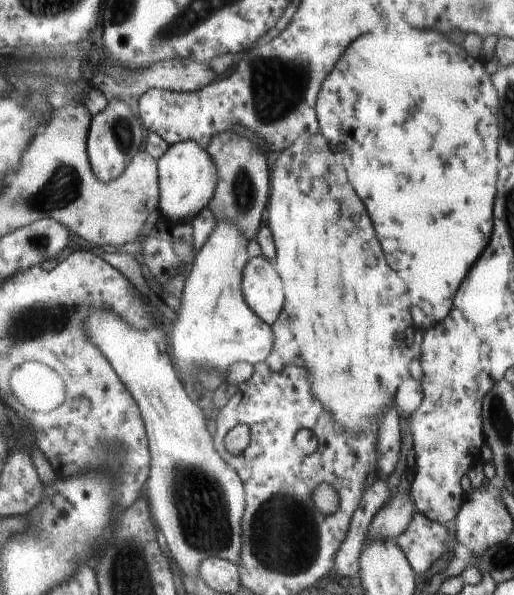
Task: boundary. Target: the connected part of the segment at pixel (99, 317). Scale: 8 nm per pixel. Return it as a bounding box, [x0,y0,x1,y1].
[88,309,245,579]

